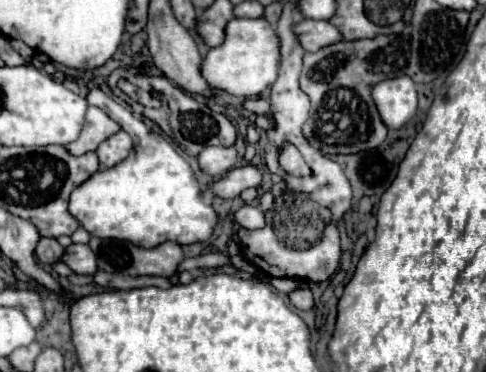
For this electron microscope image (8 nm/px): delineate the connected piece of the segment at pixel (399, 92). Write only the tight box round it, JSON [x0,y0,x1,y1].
[372,76,418,128]

